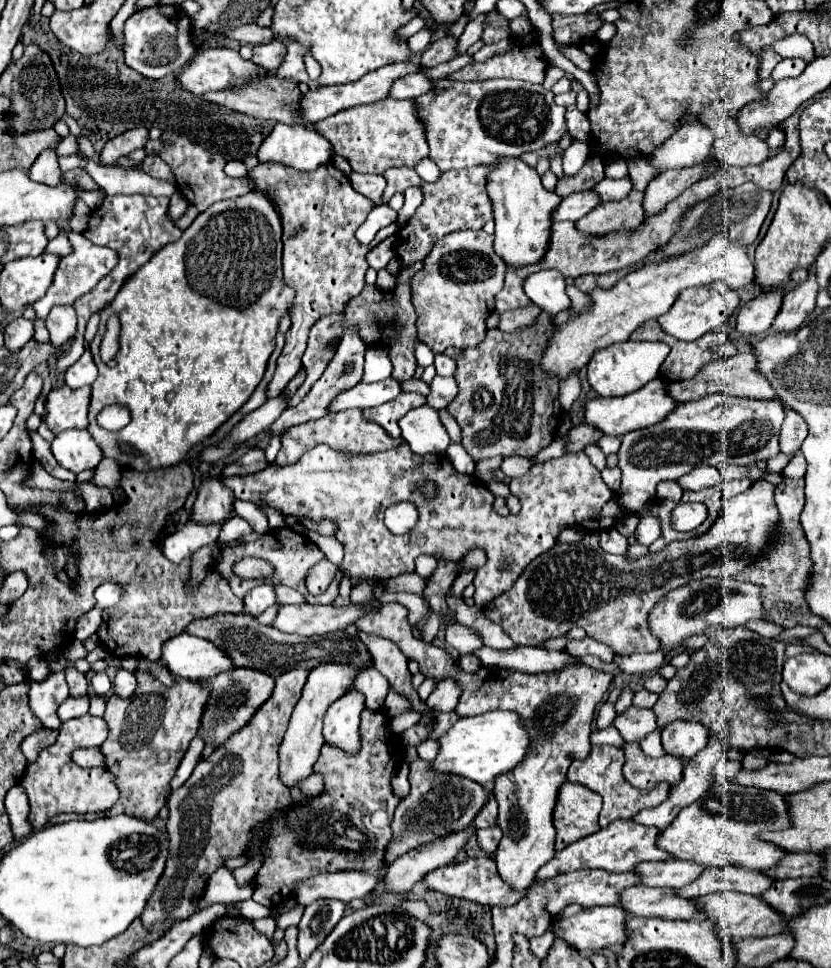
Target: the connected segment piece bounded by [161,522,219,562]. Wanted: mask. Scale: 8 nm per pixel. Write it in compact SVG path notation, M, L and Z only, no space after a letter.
M187 522L179 532L173 532L171 536L165 536L161 540L161 552L171 560L171 562L181 562L183 558L189 558L195 548L203 544L213 544L217 540L219 528L201 528L197 524Z

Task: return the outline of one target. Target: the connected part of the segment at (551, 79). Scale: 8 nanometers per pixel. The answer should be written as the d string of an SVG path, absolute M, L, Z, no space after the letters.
M549 66L549 68L547 68L545 82L543 82L543 88L551 90L551 88L553 88L553 84L555 84L555 82L559 82L563 76L565 76L565 72L563 72L563 70L559 70L557 66Z

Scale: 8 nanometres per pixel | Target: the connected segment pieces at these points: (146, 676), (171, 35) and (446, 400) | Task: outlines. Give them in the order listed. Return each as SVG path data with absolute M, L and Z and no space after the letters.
M139 670L135 676L139 682L135 696L127 700L111 696L103 716L109 726L109 738L103 742L101 750L107 756L107 768L117 776L121 792L117 804L105 814L117 816L125 812L149 822L167 804L171 776L175 776L175 768L199 730L211 688L181 676L175 676L175 684L167 688L145 670Z
M151 6L135 12L125 24L125 64L139 74L159 80L167 74L179 74L197 54L191 34L191 18L179 6Z
M436 375L429 387L431 392L426 397L426 404L437 411L446 408L458 393L458 386L454 377Z

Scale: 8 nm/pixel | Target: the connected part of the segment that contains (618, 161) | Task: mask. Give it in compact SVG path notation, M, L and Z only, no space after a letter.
M615 158L605 166L605 176L607 178L623 178L627 176L627 164L623 158Z

